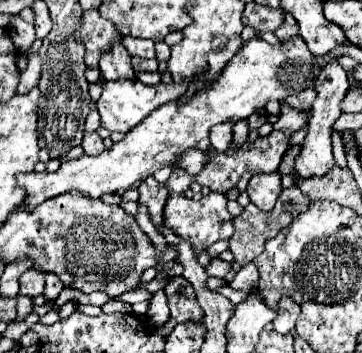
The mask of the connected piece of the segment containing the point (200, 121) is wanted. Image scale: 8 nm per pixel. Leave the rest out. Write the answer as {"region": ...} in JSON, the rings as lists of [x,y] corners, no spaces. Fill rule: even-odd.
{"region":[[[294,36],[282,46],[270,46],[268,42],[258,38],[246,40],[216,82],[212,82],[206,90],[196,92],[180,108],[174,102],[156,108],[146,120],[134,126],[124,136],[124,140],[116,142],[110,150],[104,150],[98,156],[82,154],[76,160],[60,164],[56,172],[20,174],[18,184],[26,188],[26,206],[28,210],[34,210],[44,200],[70,190],[78,190],[90,198],[100,198],[108,192],[128,190],[136,182],[146,180],[164,166],[174,168],[176,160],[186,150],[208,150],[208,134],[212,126],[248,118],[254,112],[262,110],[270,100],[286,100],[290,94],[314,88],[318,74],[320,66],[316,64],[314,54],[308,50],[306,42],[300,36]]]}

